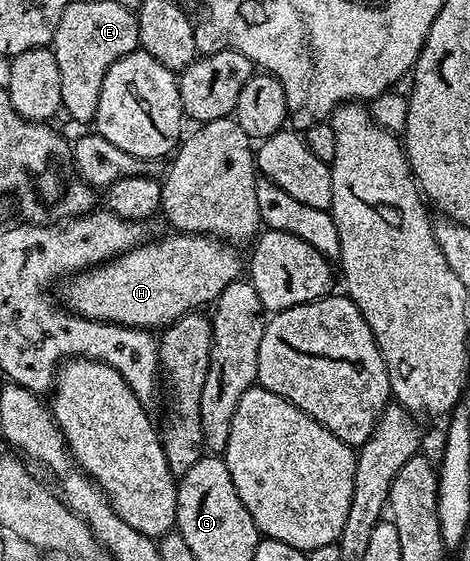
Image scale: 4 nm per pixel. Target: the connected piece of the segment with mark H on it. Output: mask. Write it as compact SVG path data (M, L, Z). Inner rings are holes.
M176 231L171 235L173 237L164 237L161 241L147 240L137 245L135 249L119 253L110 261L103 261L100 265L93 265L91 269L81 269L71 274L63 282L63 285L65 284L63 304L87 321L103 321L110 325L160 331L173 325L182 315L204 307L200 305L206 304L207 301L208 304L215 302L216 297L222 295L222 291L226 291L229 283L241 276L242 261L240 265L235 244L203 233Z

